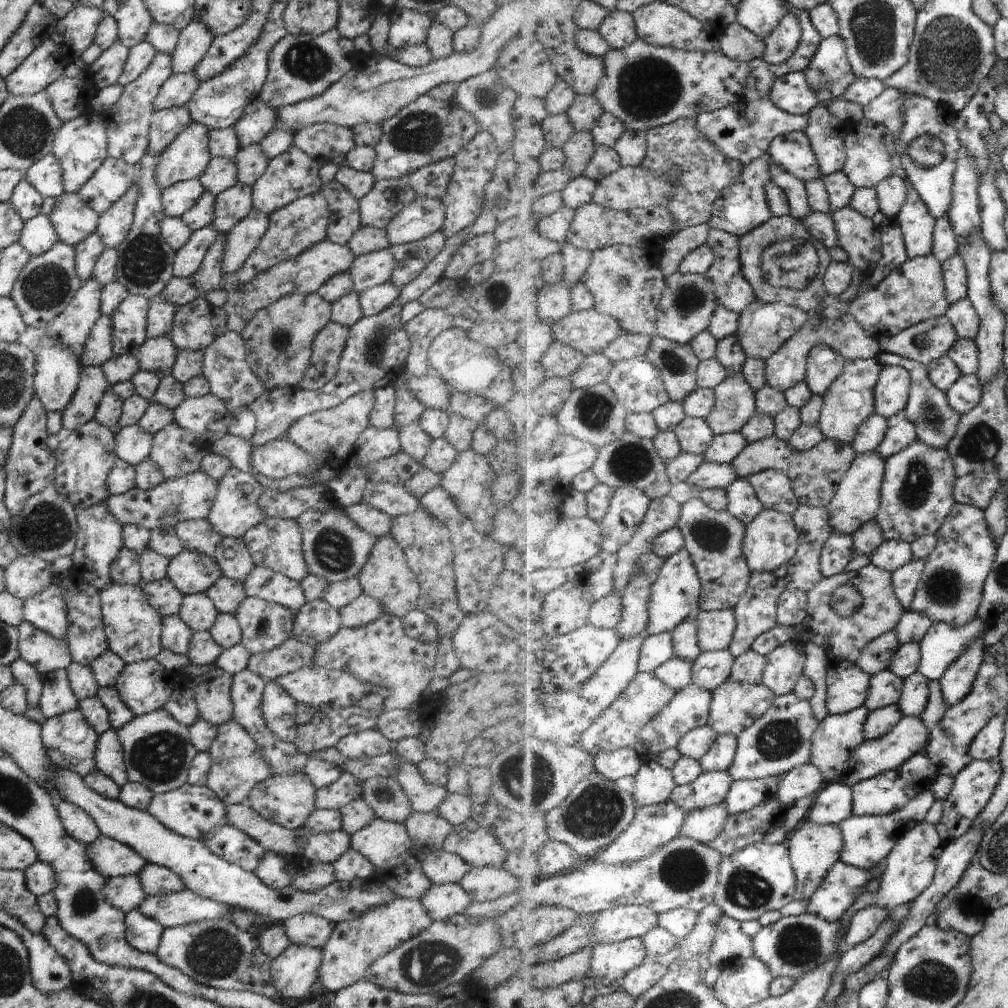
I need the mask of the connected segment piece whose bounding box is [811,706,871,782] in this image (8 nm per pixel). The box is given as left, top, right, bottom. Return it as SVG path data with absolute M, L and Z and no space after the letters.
M864 706L847 714L829 715L826 720L821 722L821 726L815 735L814 758L811 763L822 770L826 782L840 780L840 776L846 772L846 767L850 763L854 750L860 748L866 742L867 734L865 729L870 716L871 711Z

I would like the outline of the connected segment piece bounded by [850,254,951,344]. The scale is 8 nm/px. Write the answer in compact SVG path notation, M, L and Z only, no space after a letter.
M934 254L920 259L908 259L888 277L870 280L878 283L878 287L864 291L852 301L851 312L856 314L868 334L880 344L908 331L912 326L931 319L938 320L951 309L944 266Z

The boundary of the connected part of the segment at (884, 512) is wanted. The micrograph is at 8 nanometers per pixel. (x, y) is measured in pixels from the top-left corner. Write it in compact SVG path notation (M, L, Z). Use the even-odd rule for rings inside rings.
M919 439L899 454L887 458L887 480L883 487L883 504L876 517L887 539L901 539L913 544L924 536L938 534L955 510L957 484L958 473L948 448L935 448Z

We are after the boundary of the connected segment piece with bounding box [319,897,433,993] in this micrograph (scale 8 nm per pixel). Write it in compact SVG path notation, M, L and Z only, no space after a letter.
M396 897L390 904L376 906L374 910L364 912L352 922L337 924L326 945L321 949L322 961L319 969L321 988L325 993L327 991L338 993L342 988L365 980L368 978L370 966L378 958L415 938L431 926L432 922L419 900Z

